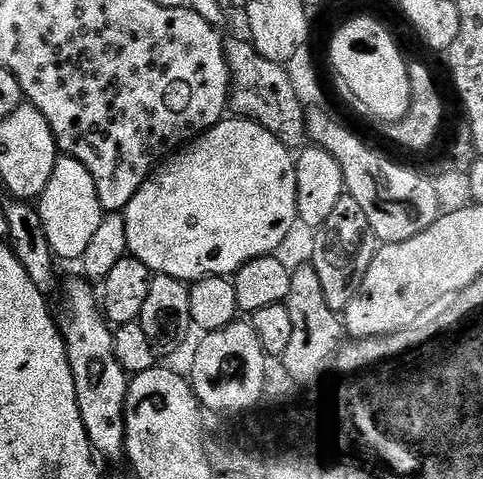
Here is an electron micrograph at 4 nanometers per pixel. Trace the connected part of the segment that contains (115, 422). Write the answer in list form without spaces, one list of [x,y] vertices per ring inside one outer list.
[[[78,278],[64,282],[63,319],[61,315],[61,330],[73,371],[78,408],[81,409],[82,424],[92,450],[100,458],[121,459],[125,453],[125,405],[129,377],[116,359],[112,339],[114,332],[102,315],[92,284]]]

